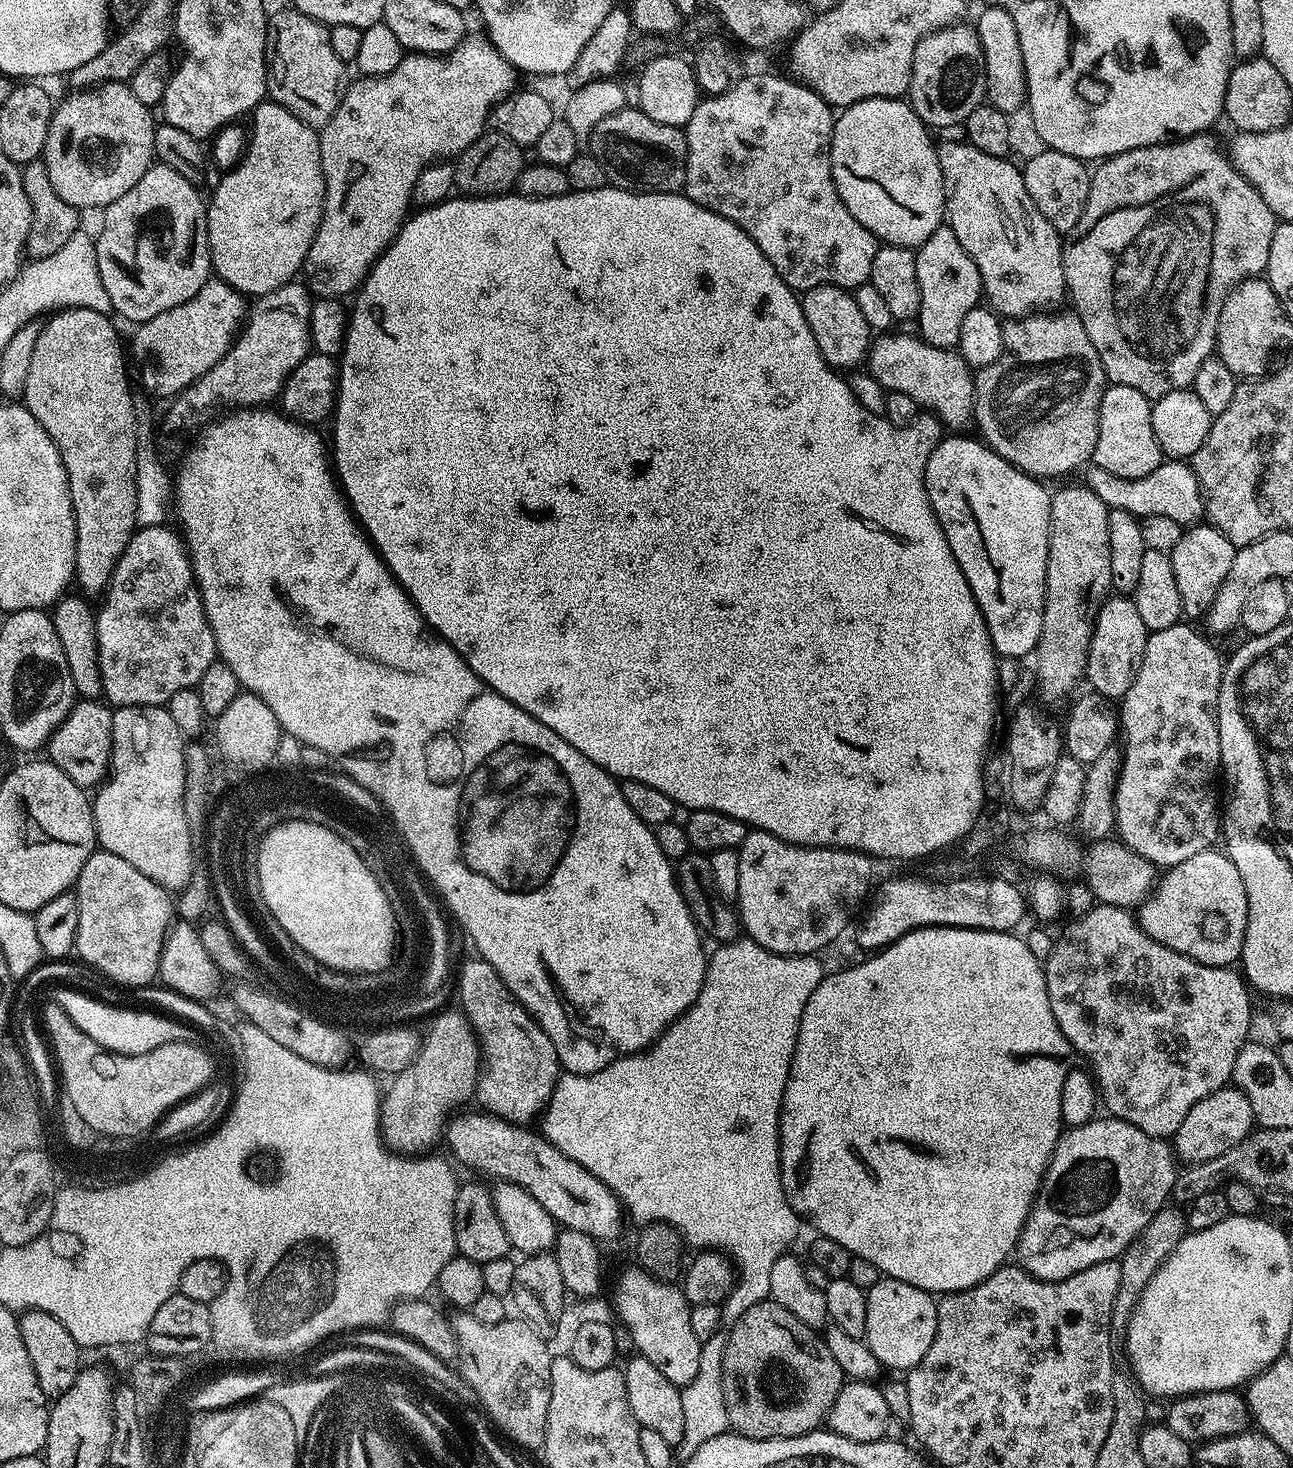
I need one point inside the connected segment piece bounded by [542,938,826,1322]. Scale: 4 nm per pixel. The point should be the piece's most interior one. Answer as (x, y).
(688, 1133)

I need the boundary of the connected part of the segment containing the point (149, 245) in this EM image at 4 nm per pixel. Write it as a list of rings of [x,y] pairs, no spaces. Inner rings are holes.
[[[156,162],[146,170],[146,174],[142,174],[142,178],[138,178],[138,182],[134,182],[134,186],[130,186],[130,190],[126,190],[126,194],[122,194],[122,198],[114,198],[114,202],[110,202],[102,209],[101,216],[104,217],[100,220],[100,233],[95,233],[94,236],[98,254],[98,274],[102,274],[102,286],[106,286],[106,294],[110,294],[112,312],[117,317],[119,317],[118,315],[125,316],[128,320],[136,320],[135,322],[154,318],[190,298],[194,298],[194,294],[198,294],[198,290],[202,290],[202,286],[213,275],[212,259],[208,253],[208,209],[205,197],[200,197],[200,192],[196,188],[199,187],[193,181],[182,178],[182,174],[178,174],[178,170],[170,170],[170,166]]]

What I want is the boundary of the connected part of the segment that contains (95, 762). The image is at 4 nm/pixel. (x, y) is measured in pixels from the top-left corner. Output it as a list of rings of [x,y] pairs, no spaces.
[[[84,698],[73,704],[70,714],[57,726],[46,745],[47,759],[58,766],[70,782],[85,790],[95,789],[107,777],[112,762],[113,709],[100,702],[96,698]]]

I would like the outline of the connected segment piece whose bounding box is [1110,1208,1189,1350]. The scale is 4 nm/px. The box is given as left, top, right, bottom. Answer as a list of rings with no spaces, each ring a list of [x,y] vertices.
[[[1164,1208],[1142,1230],[1134,1242],[1130,1242],[1128,1249],[1124,1251],[1123,1256],[1119,1257],[1120,1269],[1122,1270],[1122,1282],[1118,1282],[1118,1298],[1114,1298],[1114,1314],[1110,1318],[1110,1330],[1112,1331],[1112,1347],[1120,1350],[1125,1347],[1128,1338],[1128,1328],[1131,1326],[1131,1318],[1143,1298],[1143,1291],[1146,1290],[1151,1279],[1154,1278],[1157,1271],[1166,1258],[1182,1242],[1182,1238],[1189,1231],[1188,1222],[1183,1211],[1174,1212],[1171,1208]]]

